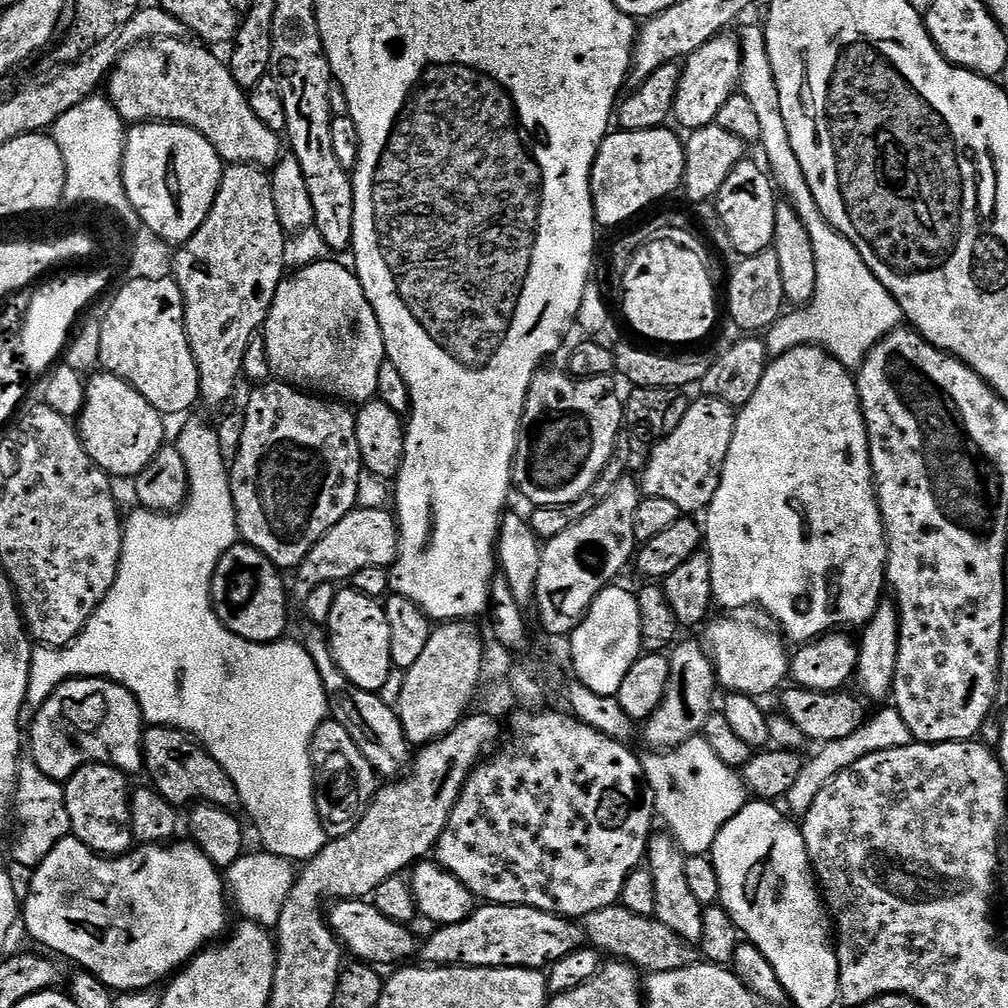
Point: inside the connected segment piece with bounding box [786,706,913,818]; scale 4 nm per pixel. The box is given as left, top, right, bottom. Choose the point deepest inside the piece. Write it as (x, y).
(886, 731)

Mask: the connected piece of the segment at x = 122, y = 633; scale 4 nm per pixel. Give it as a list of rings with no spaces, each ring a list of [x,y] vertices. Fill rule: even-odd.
[[[192,420],[184,429],[180,432],[180,437],[174,440],[174,446],[182,454],[182,462],[186,462],[186,474],[188,475],[188,501],[177,512],[169,512],[167,514],[162,512],[149,512],[148,509],[137,507],[136,512],[127,513],[126,519],[123,521],[122,527],[124,529],[124,541],[122,542],[122,554],[120,555],[120,565],[118,566],[118,574],[116,575],[116,581],[114,586],[106,594],[106,598],[100,605],[97,606],[96,612],[91,618],[86,622],[83,632],[76,637],[72,643],[67,644],[64,648],[49,648],[47,646],[36,646],[32,650],[32,665],[30,666],[30,678],[28,679],[28,699],[27,703],[31,705],[33,709],[38,709],[44,705],[50,698],[50,694],[54,694],[54,690],[59,684],[65,684],[68,680],[75,680],[77,678],[107,678],[114,681],[116,684],[121,684],[126,690],[130,690],[136,696],[137,702],[140,703],[140,709],[144,715],[144,723],[148,726],[155,726],[158,728],[176,728],[180,732],[185,732],[186,735],[194,737],[197,742],[204,747],[218,762],[218,766],[222,766],[222,770],[226,770],[226,774],[230,774],[230,778],[234,782],[234,786],[238,786],[238,794],[240,795],[240,802],[243,811],[246,813],[248,811],[248,816],[250,819],[256,823],[256,828],[260,831],[260,840],[267,851],[272,852],[274,855],[280,855],[284,859],[288,859],[291,862],[307,862],[313,860],[314,857],[324,849],[326,843],[326,837],[324,834],[324,827],[320,821],[320,815],[316,809],[316,773],[312,771],[312,739],[314,734],[318,730],[318,726],[324,723],[325,720],[329,719],[330,711],[328,704],[328,695],[322,684],[322,678],[318,676],[318,670],[314,666],[314,658],[310,658],[310,654],[304,649],[303,643],[296,642],[296,644],[291,644],[288,638],[278,640],[275,644],[255,644],[250,642],[246,638],[238,638],[234,633],[231,632],[224,625],[222,621],[218,618],[218,614],[212,608],[212,579],[214,578],[214,570],[218,566],[218,562],[222,558],[222,554],[226,554],[226,550],[230,550],[230,546],[234,546],[238,543],[238,529],[236,526],[236,507],[234,506],[234,498],[232,497],[232,482],[230,479],[230,468],[229,465],[224,463],[222,458],[222,450],[218,450],[218,438],[216,437],[215,427],[210,423],[203,424],[200,420]]]

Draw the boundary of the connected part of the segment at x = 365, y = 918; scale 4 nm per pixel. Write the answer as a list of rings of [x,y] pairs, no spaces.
[[[367,899],[363,900],[342,900],[331,905],[330,911],[327,913],[328,924],[332,928],[337,940],[346,949],[349,957],[355,958],[357,961],[370,964],[373,966],[381,966],[380,964],[392,964],[391,966],[400,966],[411,956],[415,957],[418,952],[418,940],[416,944],[416,936],[411,931],[409,925],[394,922],[394,918],[386,918],[386,914],[382,914],[382,910],[378,910],[375,904]]]

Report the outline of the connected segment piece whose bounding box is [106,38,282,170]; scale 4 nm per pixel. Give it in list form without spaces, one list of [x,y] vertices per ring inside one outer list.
[[[184,38],[153,40],[127,48],[120,55],[119,62],[112,69],[112,75],[106,81],[106,98],[112,103],[114,110],[118,110],[118,114],[129,125],[167,122],[184,124],[187,128],[198,130],[210,142],[210,146],[214,146],[220,159],[229,165],[254,164],[257,168],[265,170],[275,168],[282,155],[281,133],[270,130],[270,126],[258,122],[258,114],[250,110],[248,92],[240,88],[238,82],[234,82],[231,67],[225,61],[223,64],[212,53],[215,51],[199,43],[187,44],[186,41]]]

